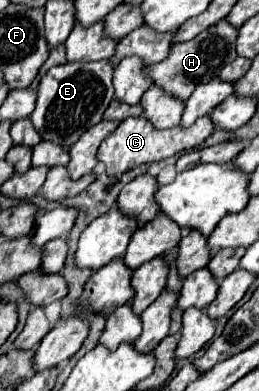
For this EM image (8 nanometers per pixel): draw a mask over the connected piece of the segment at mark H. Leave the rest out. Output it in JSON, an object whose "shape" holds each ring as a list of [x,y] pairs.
{"shape":[[[220,20],[212,28],[206,28],[204,32],[200,32],[196,38],[174,44],[170,48],[168,58],[164,58],[160,64],[146,66],[144,74],[152,80],[154,86],[158,86],[158,88],[166,90],[170,96],[186,102],[190,98],[192,90],[196,88],[196,84],[204,84],[206,80],[216,78],[220,74],[220,68],[224,68],[226,64],[230,64],[236,58],[236,48],[234,48],[236,36],[238,36],[238,30],[234,26],[230,26],[226,20]]]}

